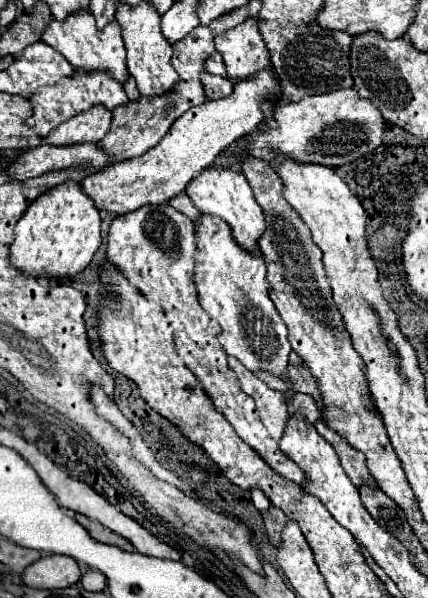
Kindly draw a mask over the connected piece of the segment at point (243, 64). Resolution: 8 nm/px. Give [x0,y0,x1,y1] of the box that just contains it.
[215,17,271,83]

